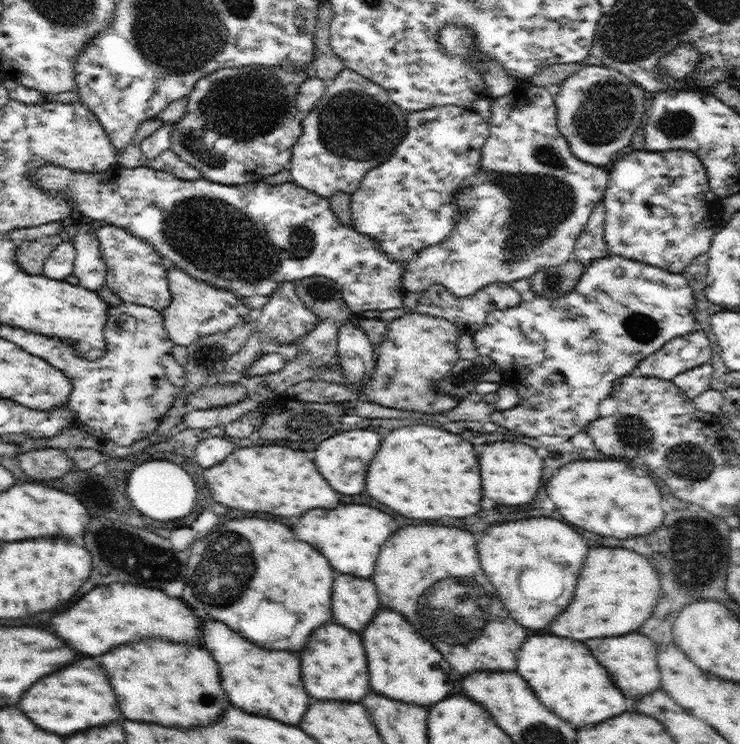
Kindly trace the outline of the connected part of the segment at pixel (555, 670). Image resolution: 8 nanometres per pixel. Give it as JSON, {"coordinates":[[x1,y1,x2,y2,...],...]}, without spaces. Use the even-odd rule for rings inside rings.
{"coordinates":[[530,636,518,654,516,672,532,686,538,700,574,728,598,724,626,710,624,694,614,686,608,672,596,664,582,642,558,636]]}

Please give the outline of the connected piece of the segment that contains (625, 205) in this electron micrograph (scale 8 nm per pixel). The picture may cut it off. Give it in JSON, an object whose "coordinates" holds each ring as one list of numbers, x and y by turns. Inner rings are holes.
{"coordinates":[[633,150,613,163,609,175,601,204,605,208,605,241,610,254,680,274,696,256,709,251,724,208,722,200,709,187,703,162,693,152]]}

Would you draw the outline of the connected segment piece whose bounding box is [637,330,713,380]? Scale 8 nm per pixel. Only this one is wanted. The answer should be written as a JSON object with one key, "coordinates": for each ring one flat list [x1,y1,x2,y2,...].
{"coordinates":[[694,330,684,336,674,338,666,343,660,350,643,358,638,363,638,368,642,375,661,378,662,380,672,380,677,374,706,364,713,357,713,350,710,340,704,331]]}

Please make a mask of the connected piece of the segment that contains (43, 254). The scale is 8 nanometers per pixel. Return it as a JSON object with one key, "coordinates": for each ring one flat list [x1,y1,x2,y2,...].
{"coordinates":[[50,235,17,245,17,263,24,272,42,275,46,259,65,241,65,235]]}

